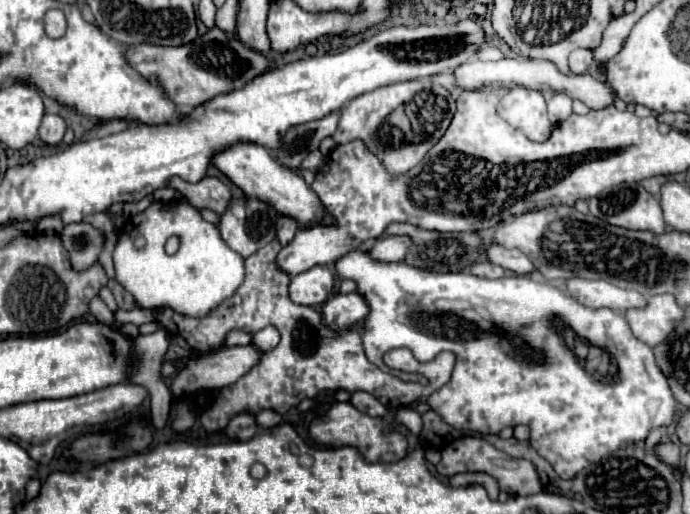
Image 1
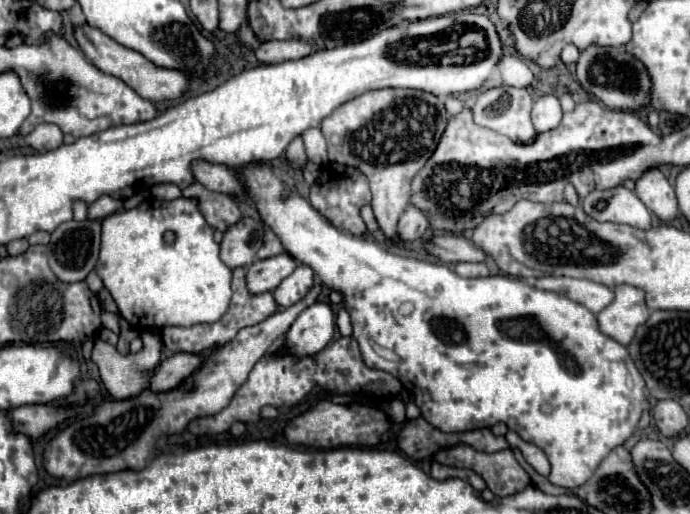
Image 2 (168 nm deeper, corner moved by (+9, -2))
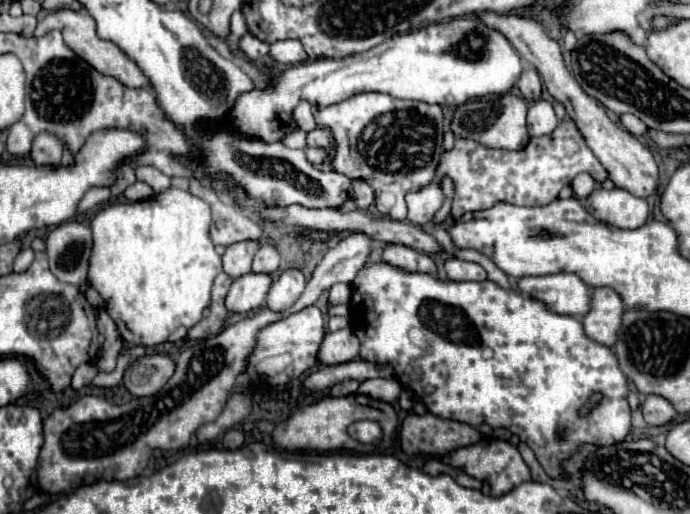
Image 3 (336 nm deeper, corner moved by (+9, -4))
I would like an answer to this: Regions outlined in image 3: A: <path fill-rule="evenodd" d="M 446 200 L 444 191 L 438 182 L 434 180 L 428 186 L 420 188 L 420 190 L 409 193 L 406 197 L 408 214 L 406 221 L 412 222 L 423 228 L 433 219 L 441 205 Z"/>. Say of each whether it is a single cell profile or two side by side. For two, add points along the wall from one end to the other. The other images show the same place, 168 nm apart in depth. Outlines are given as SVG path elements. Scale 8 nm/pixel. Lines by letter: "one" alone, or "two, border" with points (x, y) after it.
A: one

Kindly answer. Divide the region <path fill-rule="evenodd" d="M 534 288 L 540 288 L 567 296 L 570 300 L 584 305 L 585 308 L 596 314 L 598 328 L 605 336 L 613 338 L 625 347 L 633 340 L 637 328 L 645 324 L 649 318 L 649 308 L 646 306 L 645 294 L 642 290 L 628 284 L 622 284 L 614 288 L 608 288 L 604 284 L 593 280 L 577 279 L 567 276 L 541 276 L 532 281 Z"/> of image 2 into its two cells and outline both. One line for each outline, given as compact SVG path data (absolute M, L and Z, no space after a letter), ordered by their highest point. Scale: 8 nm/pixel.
M541 276L532 281L532 286L567 296L596 315L611 304L614 297L613 288L593 280L567 276Z
M622 284L614 287L613 292L613 302L597 313L597 324L601 333L626 347L637 328L647 322L650 311L642 290Z

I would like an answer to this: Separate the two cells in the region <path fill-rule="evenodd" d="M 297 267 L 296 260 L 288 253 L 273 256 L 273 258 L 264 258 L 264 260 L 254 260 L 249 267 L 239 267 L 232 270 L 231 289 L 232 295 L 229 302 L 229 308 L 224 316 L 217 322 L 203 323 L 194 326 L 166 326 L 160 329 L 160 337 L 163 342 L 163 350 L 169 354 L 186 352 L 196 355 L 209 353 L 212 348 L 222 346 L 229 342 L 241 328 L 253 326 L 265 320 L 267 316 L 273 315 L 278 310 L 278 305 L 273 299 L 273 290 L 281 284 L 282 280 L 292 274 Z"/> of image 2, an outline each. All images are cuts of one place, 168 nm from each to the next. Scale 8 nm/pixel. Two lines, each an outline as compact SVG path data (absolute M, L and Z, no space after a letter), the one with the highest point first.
M288 253L254 260L253 264L246 267L246 285L248 292L262 294L272 292L281 284L282 280L292 274L297 267L296 260Z
M239 267L232 270L231 289L232 295L229 308L217 322L197 324L189 327L166 326L166 328L160 329L159 333L164 345L163 350L167 351L169 348L169 354L186 352L202 356L204 353L209 353L212 348L222 346L225 342L229 342L229 340L236 336L237 332L240 332L241 328L253 326L253 324L265 320L267 316L273 315L279 308L275 299L273 299L272 292L262 294L248 292L246 267Z

